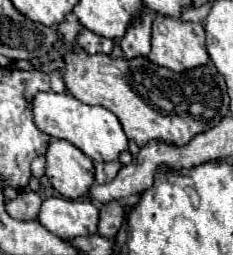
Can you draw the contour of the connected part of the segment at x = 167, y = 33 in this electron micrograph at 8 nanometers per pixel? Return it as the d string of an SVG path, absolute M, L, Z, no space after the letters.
M156 16L152 22L152 50L148 54L148 60L158 66L170 68L172 72L184 72L198 66L206 66L210 62L210 56L206 52L204 26L198 22L184 22L178 18Z

